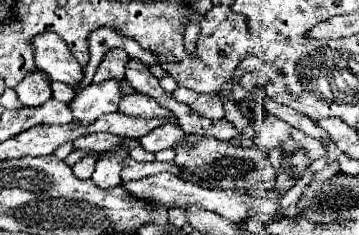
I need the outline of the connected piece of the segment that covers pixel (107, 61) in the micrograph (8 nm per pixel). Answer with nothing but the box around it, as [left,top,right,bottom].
[93,48,129,84]

